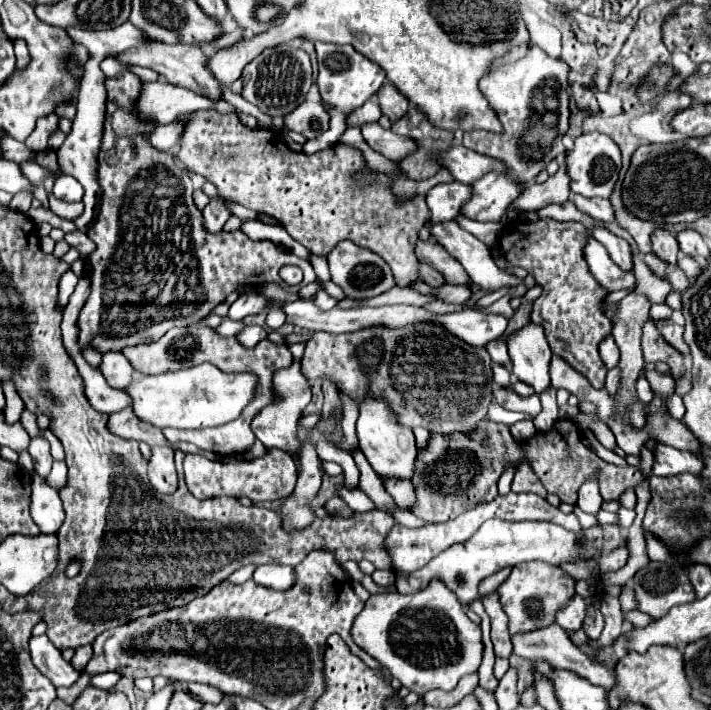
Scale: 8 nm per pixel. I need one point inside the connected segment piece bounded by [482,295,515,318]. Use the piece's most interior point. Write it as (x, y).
(502, 306)

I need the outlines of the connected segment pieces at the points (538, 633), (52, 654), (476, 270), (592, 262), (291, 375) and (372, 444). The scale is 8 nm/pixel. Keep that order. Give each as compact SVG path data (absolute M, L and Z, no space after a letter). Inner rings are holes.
M549 626L549 628L543 628L543 630L533 630L533 632L527 632L527 634L521 634L521 636L513 636L513 648L515 648L515 654L521 656L521 658L527 658L527 660L545 660L547 664L559 668L559 670L569 670L569 672L575 672L577 676L581 678L587 678L591 684L599 684L607 690L613 688L615 684L615 672L613 670L607 670L605 666L599 666L599 664L593 664L589 660L587 654L583 654L571 640L569 640L569 634L561 628L561 626Z
M33 636L31 642L29 642L29 650L31 650L31 658L33 658L33 664L45 674L49 676L49 680L59 688L59 686L73 686L79 678L81 678L81 672L75 670L71 666L71 662L63 660L61 656L61 650L57 650L49 640L47 636Z
M449 220L449 222L441 222L441 224L429 224L429 222L425 222L425 226L429 226L431 236L433 236L455 260L459 260L459 264L465 268L465 272L469 274L469 278L471 278L475 284L479 284L481 290L493 290L493 292L495 292L495 290L499 290L499 288L503 288L503 286L517 286L517 284L521 284L519 278L515 278L515 276L511 276L511 274L507 274L507 272L501 272L501 270L497 268L497 264L493 262L493 258L491 258L491 254L489 254L489 248L487 248L481 240L473 238L471 232L461 230L461 226L457 224L457 220Z
M587 236L585 244L585 262L591 270L591 274L599 280L599 284L607 292L615 290L633 290L635 288L635 276L633 272L623 272L607 254L605 246L601 246L597 240Z
M295 360L289 368L281 368L281 372L277 372L277 376L273 376L273 388L277 388L277 396L281 396L281 400L273 400L273 404L263 408L253 418L253 422L251 422L253 432L267 448L279 448L291 456L299 456L301 442L297 436L297 422L303 414L303 408L311 402L311 390L309 390L307 378L301 374L301 364Z
M365 400L359 408L357 420L357 436L361 444L361 452L369 460L371 468L377 472L379 478L401 478L411 480L417 462L417 446L415 436L409 428L397 424L397 416L391 412L385 400Z

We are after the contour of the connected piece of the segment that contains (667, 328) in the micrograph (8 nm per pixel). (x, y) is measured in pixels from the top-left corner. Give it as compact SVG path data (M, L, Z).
M663 320L663 322L657 322L657 328L659 328L661 336L663 336L675 350L679 350L683 356L689 354L689 348L687 348L687 344L685 344L685 340L683 340L683 328L681 328L681 326L673 324L671 320Z

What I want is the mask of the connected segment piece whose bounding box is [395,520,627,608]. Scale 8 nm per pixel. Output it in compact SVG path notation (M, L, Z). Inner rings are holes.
M487 520L471 540L465 544L455 544L449 550L441 552L437 558L433 558L427 566L423 566L417 572L411 572L409 576L397 576L395 588L401 594L415 594L421 588L425 588L431 578L441 578L459 598L463 608L469 606L469 602L479 598L477 586L483 578L503 570L513 568L521 562L529 560L543 560L549 564L567 564L567 562L579 562L579 560L595 560L605 552L617 550L627 544L627 538L621 534L619 524L599 524L589 530L583 530L583 536L577 536L575 532L565 530L563 526L557 526L553 522L505 522L505 520Z

